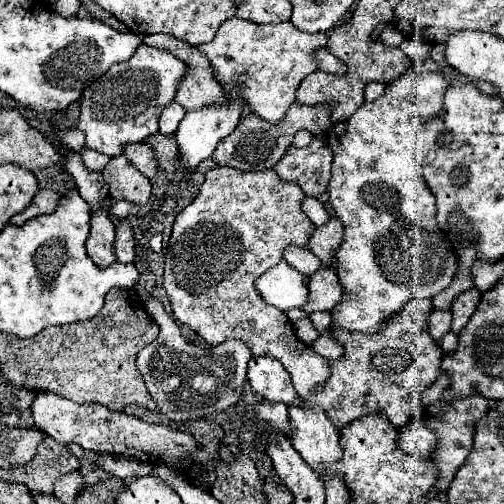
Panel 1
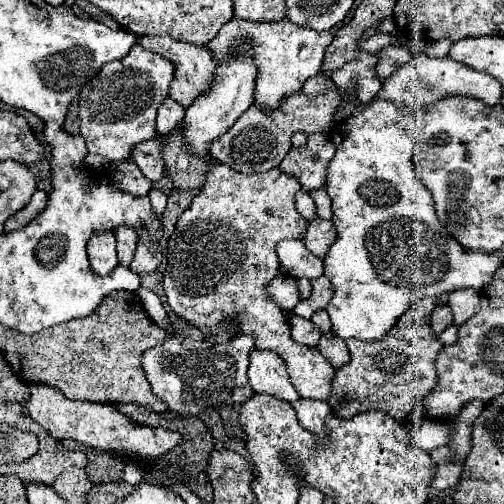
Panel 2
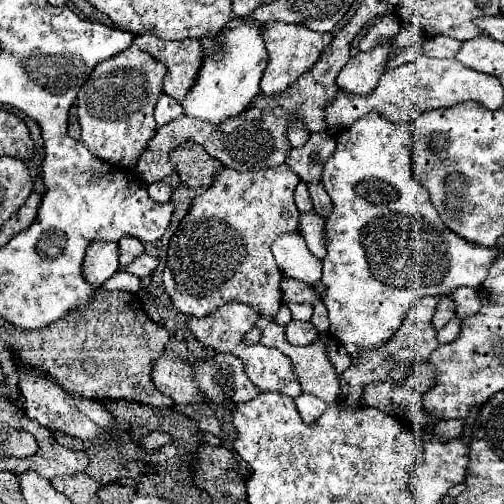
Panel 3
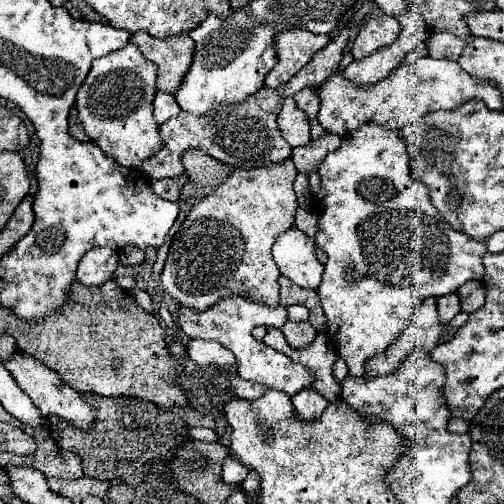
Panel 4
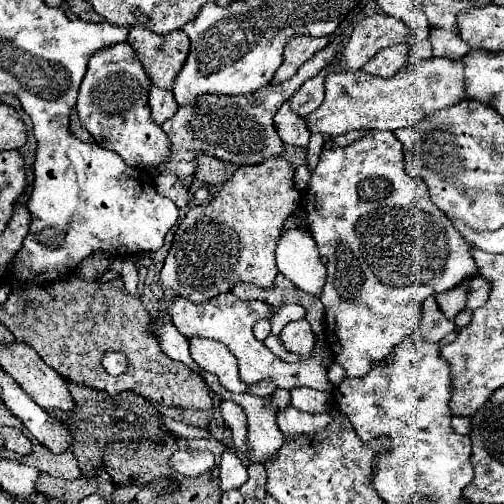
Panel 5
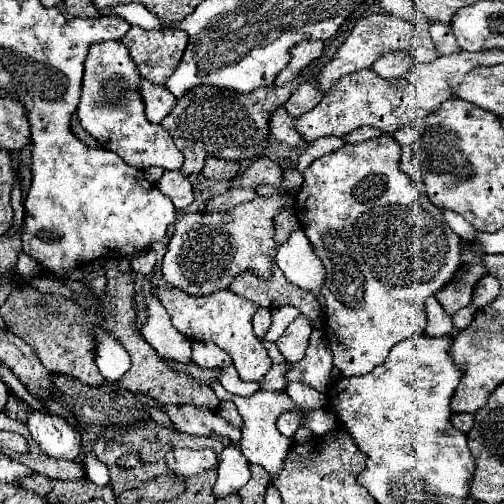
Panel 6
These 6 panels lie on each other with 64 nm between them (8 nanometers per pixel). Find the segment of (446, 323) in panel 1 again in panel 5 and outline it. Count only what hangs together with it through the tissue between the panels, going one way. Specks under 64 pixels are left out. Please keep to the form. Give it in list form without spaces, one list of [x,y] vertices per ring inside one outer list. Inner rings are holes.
[[[460,284],[460,286],[456,286],[456,288],[452,288],[452,290],[436,296],[436,300],[438,300],[438,306],[440,306],[440,310],[444,312],[444,316],[450,318],[450,320],[454,320],[454,316],[456,316],[460,310],[464,310],[466,284]]]

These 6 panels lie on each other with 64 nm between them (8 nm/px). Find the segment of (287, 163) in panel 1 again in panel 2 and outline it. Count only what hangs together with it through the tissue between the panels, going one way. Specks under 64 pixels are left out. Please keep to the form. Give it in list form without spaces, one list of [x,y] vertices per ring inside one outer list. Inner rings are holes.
[[[310,134],[306,146],[290,148],[284,162],[278,166],[284,174],[294,176],[306,192],[324,188],[328,162],[334,156],[334,144],[328,134]]]

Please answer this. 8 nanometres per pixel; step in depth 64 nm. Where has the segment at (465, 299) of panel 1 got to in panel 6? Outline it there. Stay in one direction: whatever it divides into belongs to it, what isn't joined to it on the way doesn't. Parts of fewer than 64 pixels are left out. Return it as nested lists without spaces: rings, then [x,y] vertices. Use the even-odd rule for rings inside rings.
[[[484,276],[484,280],[480,280],[474,288],[474,294],[472,294],[472,306],[474,308],[484,308],[484,304],[492,302],[496,298],[496,292],[498,292],[500,284],[496,284],[496,280],[492,276]]]

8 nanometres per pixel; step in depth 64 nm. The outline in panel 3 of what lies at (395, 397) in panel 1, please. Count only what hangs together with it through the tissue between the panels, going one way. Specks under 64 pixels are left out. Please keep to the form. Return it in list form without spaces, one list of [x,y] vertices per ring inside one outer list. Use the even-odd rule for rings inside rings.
[[[422,298],[418,300],[408,316],[404,318],[402,326],[396,330],[396,334],[382,346],[372,348],[372,350],[360,350],[358,356],[352,360],[350,368],[346,372],[342,372],[338,376],[340,380],[340,394],[338,394],[338,402],[348,406],[348,408],[364,408],[364,388],[368,384],[374,382],[390,382],[394,386],[400,386],[402,382],[406,382],[406,378],[410,376],[414,364],[418,360],[430,360],[430,354],[440,346],[436,340],[436,330],[432,328],[432,314],[436,310],[438,300],[436,298]]]

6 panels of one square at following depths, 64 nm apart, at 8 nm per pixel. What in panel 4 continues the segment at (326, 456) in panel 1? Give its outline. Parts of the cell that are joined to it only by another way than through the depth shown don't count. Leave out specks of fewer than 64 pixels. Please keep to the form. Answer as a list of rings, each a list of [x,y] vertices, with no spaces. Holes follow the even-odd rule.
[[[304,388],[302,392],[298,392],[292,398],[292,402],[294,402],[296,412],[308,422],[312,422],[316,416],[320,416],[324,412],[324,408],[328,406],[328,400],[324,400],[318,392],[312,392],[310,388]]]

